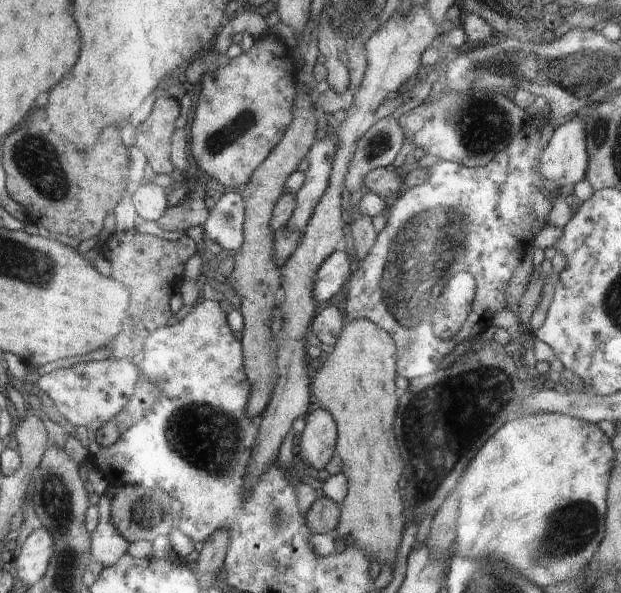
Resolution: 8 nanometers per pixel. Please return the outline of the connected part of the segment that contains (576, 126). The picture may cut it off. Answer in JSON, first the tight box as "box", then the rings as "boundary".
{"box":[540,115,587,190],"boundary":[[[576,115],[555,128],[548,139],[540,158],[541,174],[544,180],[570,190],[585,177],[587,156],[584,122]]]}

